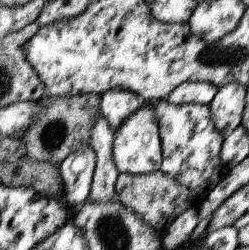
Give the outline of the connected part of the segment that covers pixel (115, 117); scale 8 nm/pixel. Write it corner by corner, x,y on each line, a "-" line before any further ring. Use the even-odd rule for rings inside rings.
107,90
101,94
100,111
112,130
118,130
120,124
130,118
142,106
142,100
128,90

